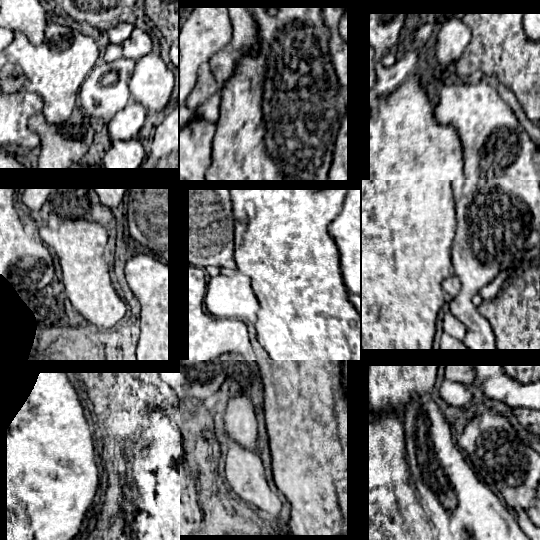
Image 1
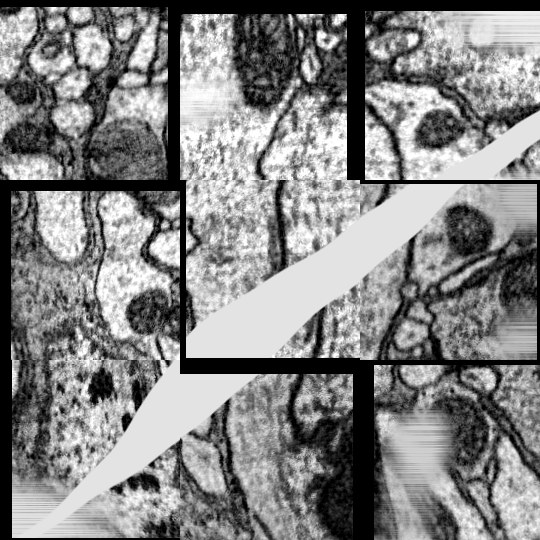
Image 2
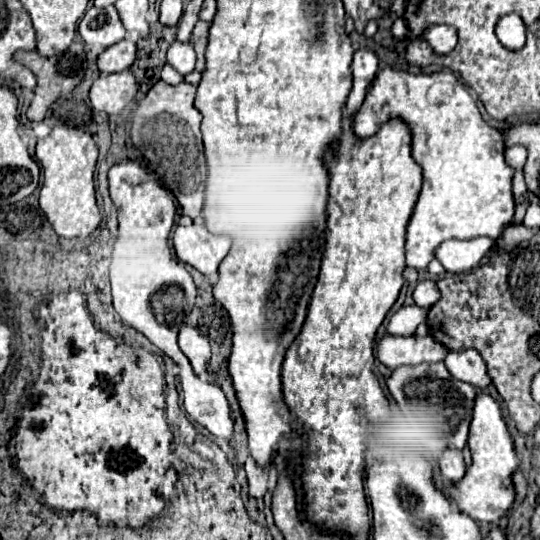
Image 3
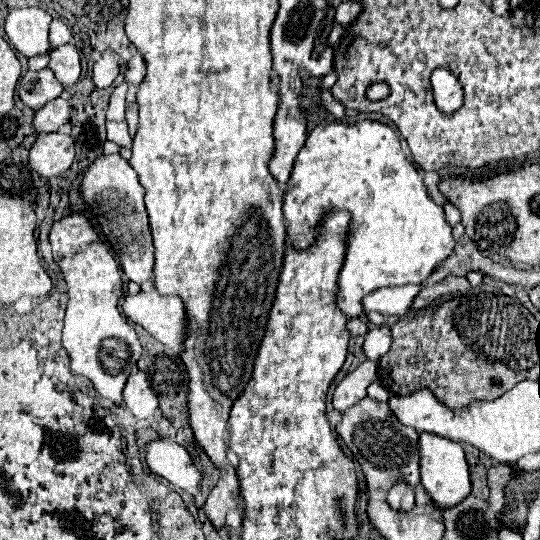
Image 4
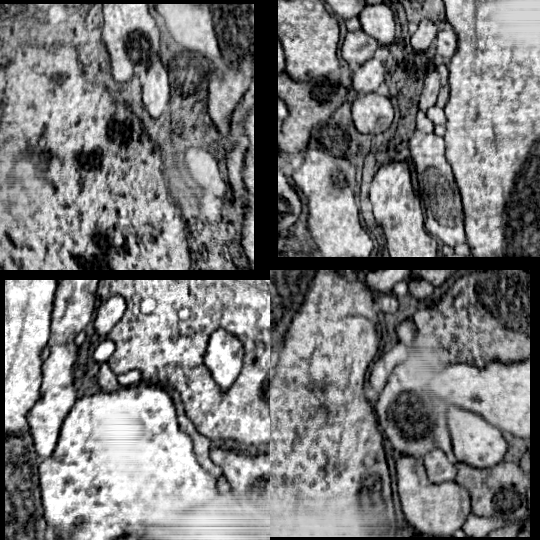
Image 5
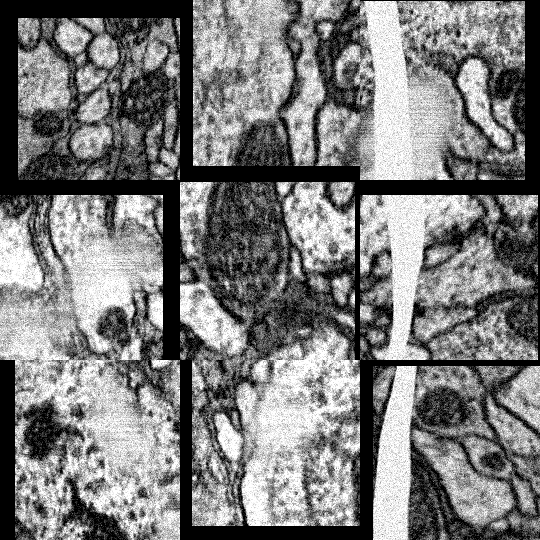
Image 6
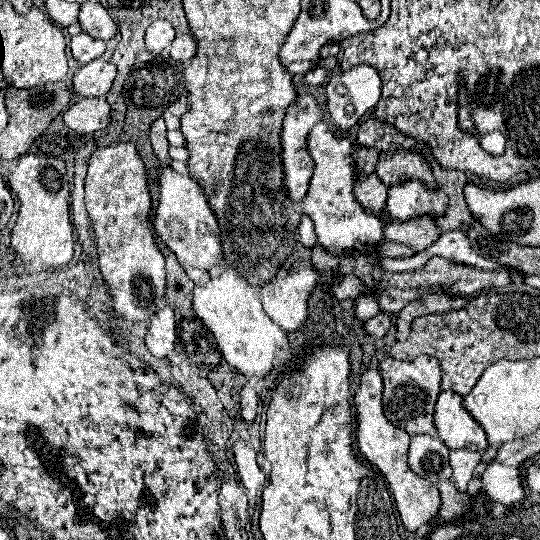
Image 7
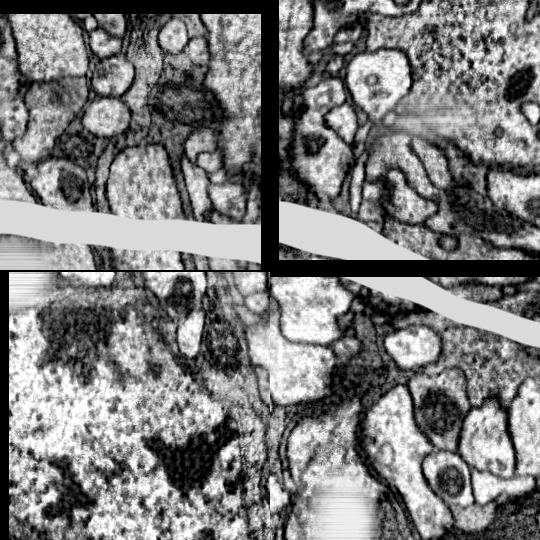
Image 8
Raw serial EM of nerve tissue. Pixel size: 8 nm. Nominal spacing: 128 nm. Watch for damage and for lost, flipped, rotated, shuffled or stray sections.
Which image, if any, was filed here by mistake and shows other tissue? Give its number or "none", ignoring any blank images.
none

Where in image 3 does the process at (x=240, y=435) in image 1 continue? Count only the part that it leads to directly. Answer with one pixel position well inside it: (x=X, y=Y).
(x=197, y=350)

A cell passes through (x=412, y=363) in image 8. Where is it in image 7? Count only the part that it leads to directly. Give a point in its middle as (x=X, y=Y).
(x=379, y=326)

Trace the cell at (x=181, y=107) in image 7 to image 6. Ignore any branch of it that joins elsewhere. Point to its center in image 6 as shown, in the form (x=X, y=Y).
(x=171, y=114)

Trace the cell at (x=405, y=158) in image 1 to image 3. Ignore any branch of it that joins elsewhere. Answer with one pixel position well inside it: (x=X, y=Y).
(x=327, y=379)

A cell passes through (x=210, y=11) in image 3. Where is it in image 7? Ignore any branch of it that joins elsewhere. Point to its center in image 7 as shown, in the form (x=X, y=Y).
(x=183, y=49)

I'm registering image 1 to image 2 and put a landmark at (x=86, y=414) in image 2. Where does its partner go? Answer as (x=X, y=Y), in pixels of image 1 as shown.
(x=151, y=496)

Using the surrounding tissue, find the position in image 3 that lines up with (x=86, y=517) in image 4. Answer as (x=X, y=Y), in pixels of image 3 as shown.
(x=129, y=453)

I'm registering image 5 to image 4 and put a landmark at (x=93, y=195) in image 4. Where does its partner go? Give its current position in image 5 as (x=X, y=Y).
(x=408, y=156)

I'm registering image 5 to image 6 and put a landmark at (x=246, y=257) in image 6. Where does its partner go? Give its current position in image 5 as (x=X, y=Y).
(x=534, y=230)

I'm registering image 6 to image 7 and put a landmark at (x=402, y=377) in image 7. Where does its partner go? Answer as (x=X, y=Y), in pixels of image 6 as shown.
(x=437, y=377)

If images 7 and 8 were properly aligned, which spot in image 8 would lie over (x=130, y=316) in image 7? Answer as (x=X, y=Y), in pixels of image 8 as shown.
(x=168, y=333)

